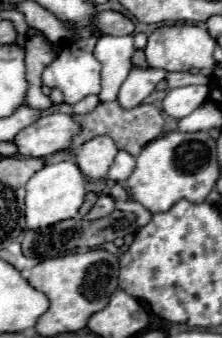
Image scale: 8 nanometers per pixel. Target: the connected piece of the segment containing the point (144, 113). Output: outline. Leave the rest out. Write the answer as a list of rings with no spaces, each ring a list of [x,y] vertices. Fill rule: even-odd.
[[[101,102],[93,112],[85,114],[85,116],[75,116],[81,122],[81,134],[73,138],[73,144],[69,148],[69,152],[73,152],[79,144],[83,144],[85,140],[91,140],[95,136],[111,136],[117,144],[117,148],[131,152],[133,156],[137,156],[141,152],[141,148],[155,140],[157,136],[161,136],[163,130],[163,116],[161,110],[155,108],[153,104],[139,104],[131,110],[121,108],[117,102]]]

